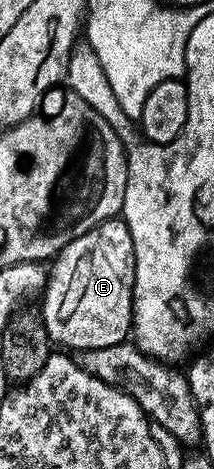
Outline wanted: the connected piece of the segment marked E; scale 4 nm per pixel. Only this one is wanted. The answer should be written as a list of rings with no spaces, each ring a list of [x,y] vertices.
[[[121,217],[109,218],[88,232],[76,235],[53,259],[52,265],[40,298],[42,322],[51,343],[58,345],[59,342],[62,345],[59,347],[81,352],[115,346],[131,337],[134,249],[132,236]]]

